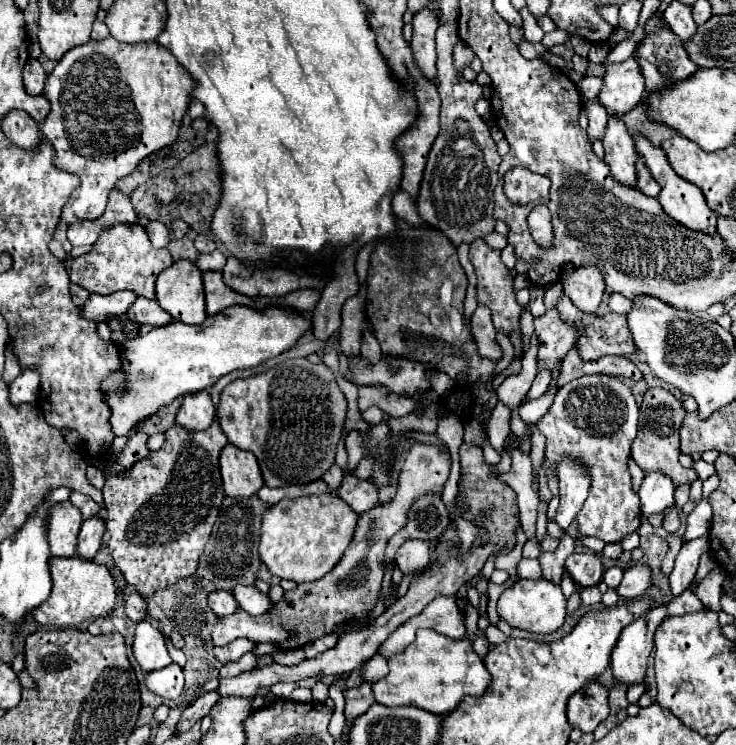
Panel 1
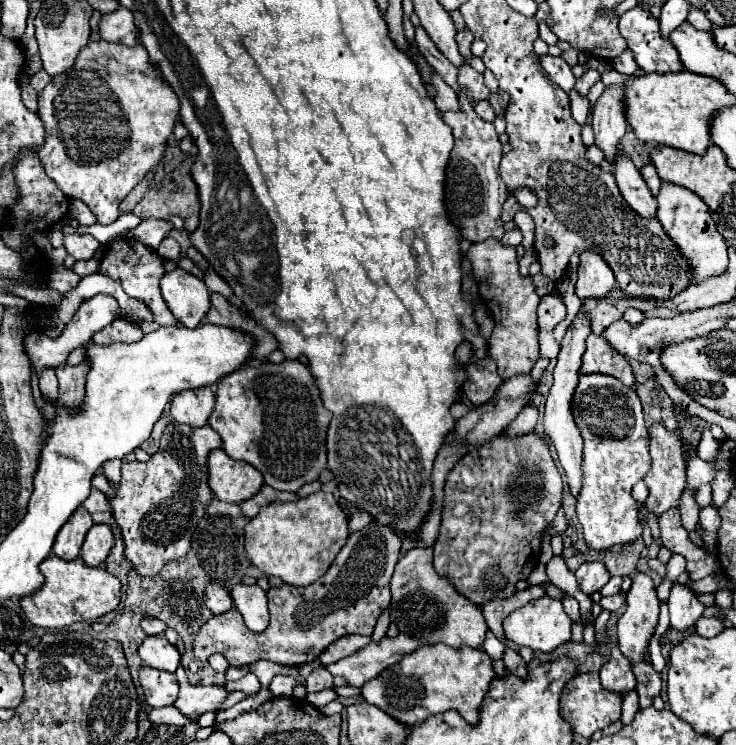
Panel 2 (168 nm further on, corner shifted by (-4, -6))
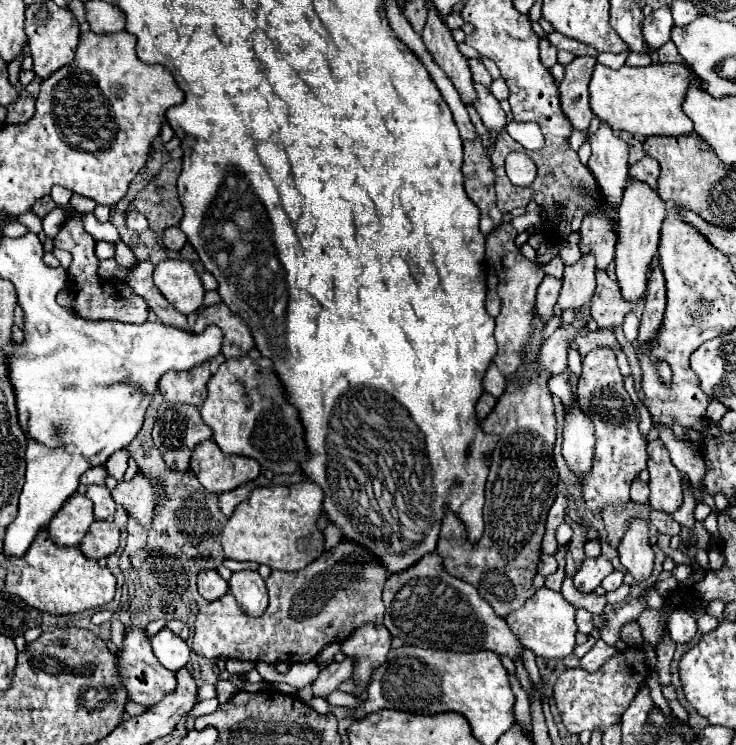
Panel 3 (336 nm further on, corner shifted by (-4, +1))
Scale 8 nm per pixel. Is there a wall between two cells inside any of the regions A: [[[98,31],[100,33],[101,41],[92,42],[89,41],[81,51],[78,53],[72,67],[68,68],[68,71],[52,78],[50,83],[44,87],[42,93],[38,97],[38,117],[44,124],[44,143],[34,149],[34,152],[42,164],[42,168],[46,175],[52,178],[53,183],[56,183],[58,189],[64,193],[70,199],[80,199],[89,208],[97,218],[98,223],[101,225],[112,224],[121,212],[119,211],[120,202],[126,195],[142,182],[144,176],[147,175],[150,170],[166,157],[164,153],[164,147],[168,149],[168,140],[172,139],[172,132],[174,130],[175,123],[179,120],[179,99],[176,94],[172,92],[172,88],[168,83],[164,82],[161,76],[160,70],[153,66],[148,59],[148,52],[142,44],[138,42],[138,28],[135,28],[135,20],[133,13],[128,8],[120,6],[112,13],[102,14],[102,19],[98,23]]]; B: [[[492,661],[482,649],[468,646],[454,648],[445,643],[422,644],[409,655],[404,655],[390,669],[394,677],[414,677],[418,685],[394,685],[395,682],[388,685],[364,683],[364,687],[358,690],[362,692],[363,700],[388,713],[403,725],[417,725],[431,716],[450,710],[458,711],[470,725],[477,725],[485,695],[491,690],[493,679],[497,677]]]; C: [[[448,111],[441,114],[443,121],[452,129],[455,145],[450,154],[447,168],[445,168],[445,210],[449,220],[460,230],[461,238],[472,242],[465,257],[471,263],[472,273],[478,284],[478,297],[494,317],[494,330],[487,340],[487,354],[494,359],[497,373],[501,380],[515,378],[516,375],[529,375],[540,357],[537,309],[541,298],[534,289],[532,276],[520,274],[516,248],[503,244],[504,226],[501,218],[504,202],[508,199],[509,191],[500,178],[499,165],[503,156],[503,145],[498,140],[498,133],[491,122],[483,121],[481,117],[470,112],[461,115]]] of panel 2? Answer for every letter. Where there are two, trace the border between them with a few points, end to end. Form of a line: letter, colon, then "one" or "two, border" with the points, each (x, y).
A: two, border (101, 40), (120, 42), (127, 45), (138, 44)
B: one
C: two, border (501, 240), (490, 237), (472, 244)

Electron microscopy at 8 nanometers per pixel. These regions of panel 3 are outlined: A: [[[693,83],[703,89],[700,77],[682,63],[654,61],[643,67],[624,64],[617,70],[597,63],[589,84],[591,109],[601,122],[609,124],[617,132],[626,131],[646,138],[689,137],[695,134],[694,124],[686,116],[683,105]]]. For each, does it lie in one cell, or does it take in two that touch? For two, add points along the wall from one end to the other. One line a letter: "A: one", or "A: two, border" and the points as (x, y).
A: one

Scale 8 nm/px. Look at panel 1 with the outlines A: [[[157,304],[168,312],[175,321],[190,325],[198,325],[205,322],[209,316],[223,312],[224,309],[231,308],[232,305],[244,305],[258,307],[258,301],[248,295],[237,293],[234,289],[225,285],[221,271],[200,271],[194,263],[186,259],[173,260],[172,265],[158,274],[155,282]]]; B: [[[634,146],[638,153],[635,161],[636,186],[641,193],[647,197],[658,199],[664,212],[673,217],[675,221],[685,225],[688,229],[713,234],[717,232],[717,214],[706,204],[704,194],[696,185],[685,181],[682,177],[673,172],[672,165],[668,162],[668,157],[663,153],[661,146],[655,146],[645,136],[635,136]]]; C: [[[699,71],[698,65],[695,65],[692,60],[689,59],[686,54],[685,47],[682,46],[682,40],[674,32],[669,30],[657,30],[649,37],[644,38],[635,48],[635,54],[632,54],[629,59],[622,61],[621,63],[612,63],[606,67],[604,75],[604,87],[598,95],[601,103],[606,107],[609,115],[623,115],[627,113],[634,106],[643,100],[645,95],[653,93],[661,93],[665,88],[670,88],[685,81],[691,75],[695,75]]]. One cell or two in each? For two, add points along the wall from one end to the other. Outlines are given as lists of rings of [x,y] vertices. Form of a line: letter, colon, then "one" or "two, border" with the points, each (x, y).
A: two, border (203, 273), (202, 284), (205, 313), (208, 316)
B: two, border (640, 155), (650, 176), (660, 187), (660, 194), (656, 197)
C: two, border (635, 54), (643, 75), (644, 89), (647, 94)

